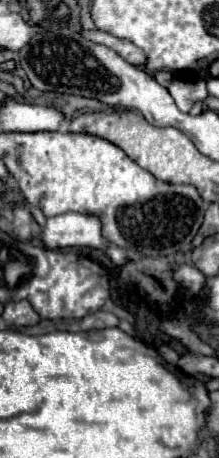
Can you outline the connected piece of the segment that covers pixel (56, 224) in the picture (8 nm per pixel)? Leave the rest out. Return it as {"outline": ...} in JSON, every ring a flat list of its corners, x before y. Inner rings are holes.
{"outline":[[59,214,47,218,41,228,41,240,47,248,71,248,71,246,87,246,87,248,105,248,105,238,101,236,101,222,89,214]]}

